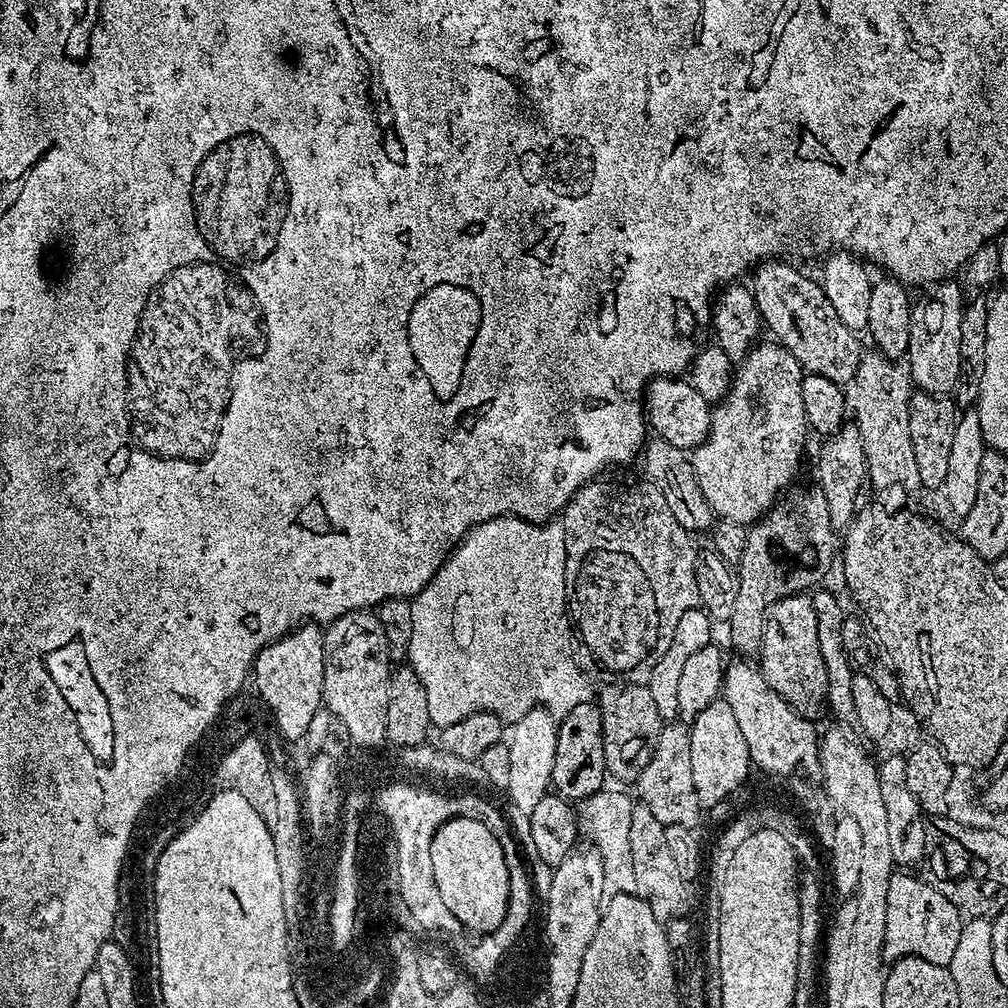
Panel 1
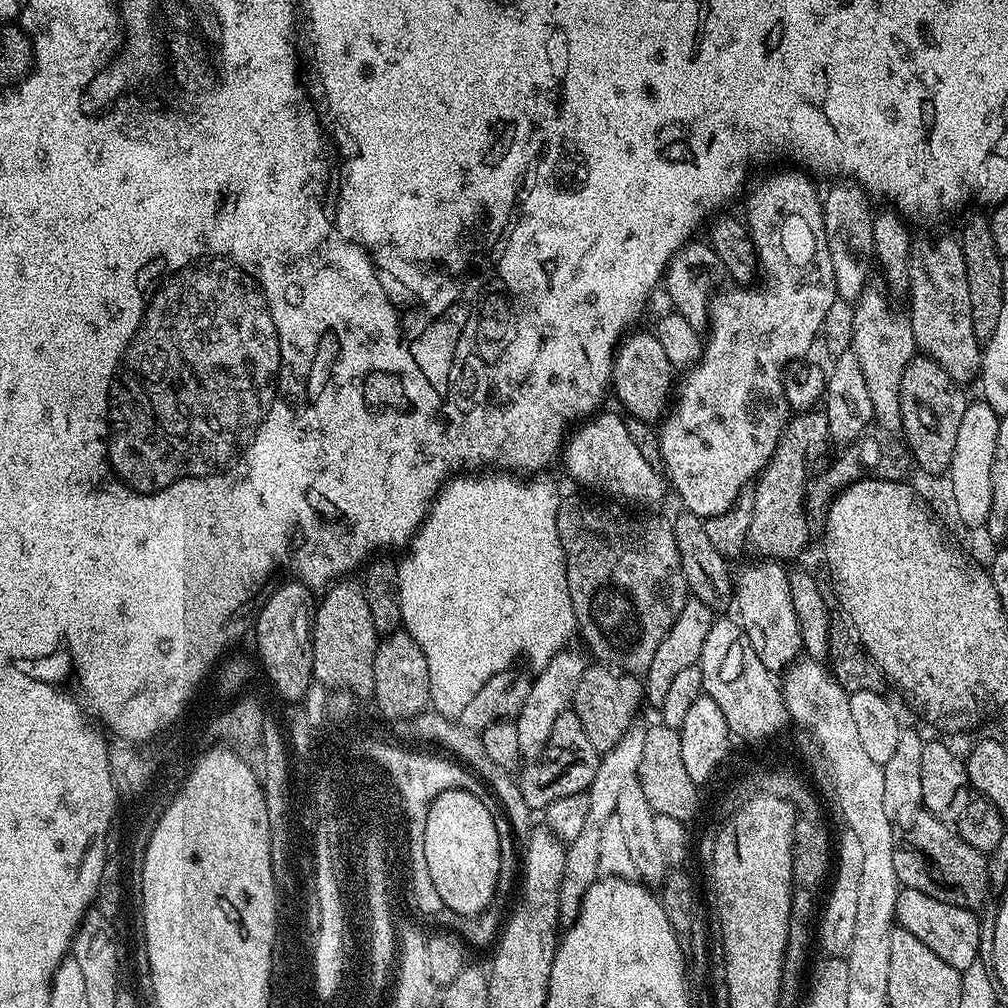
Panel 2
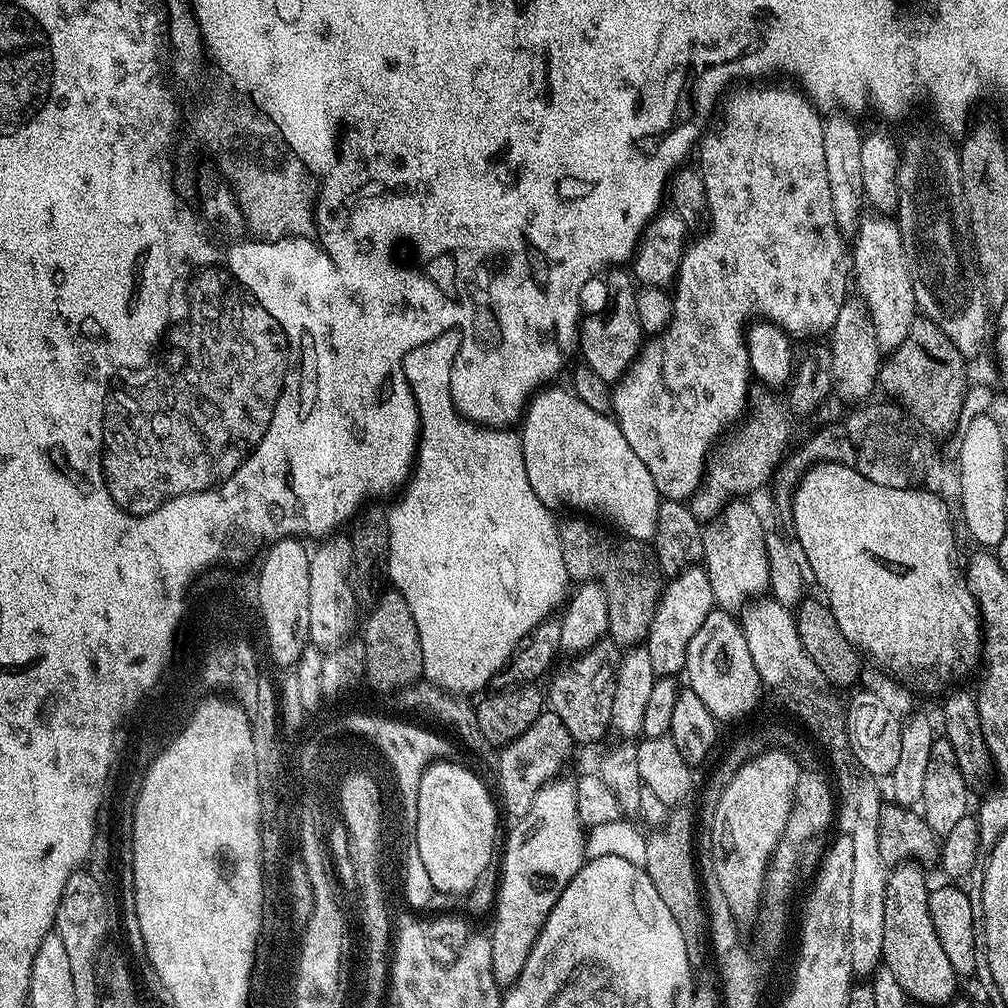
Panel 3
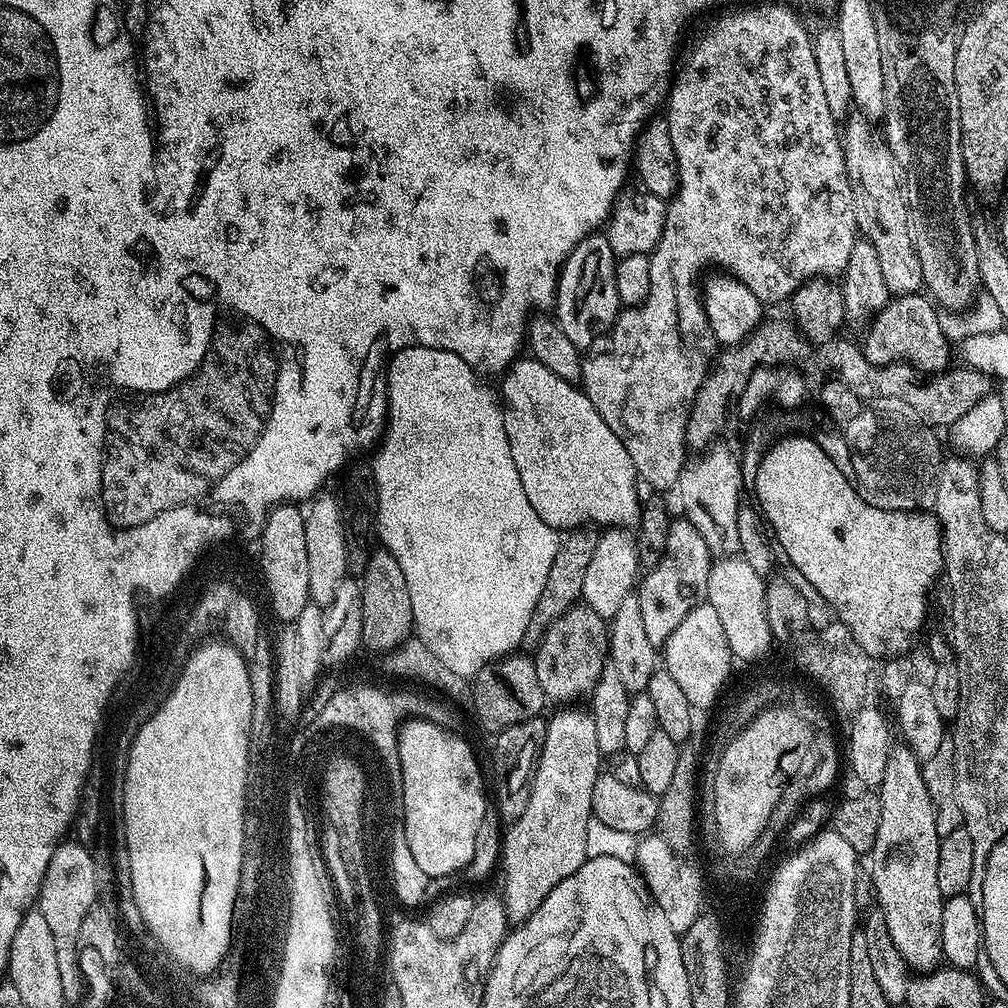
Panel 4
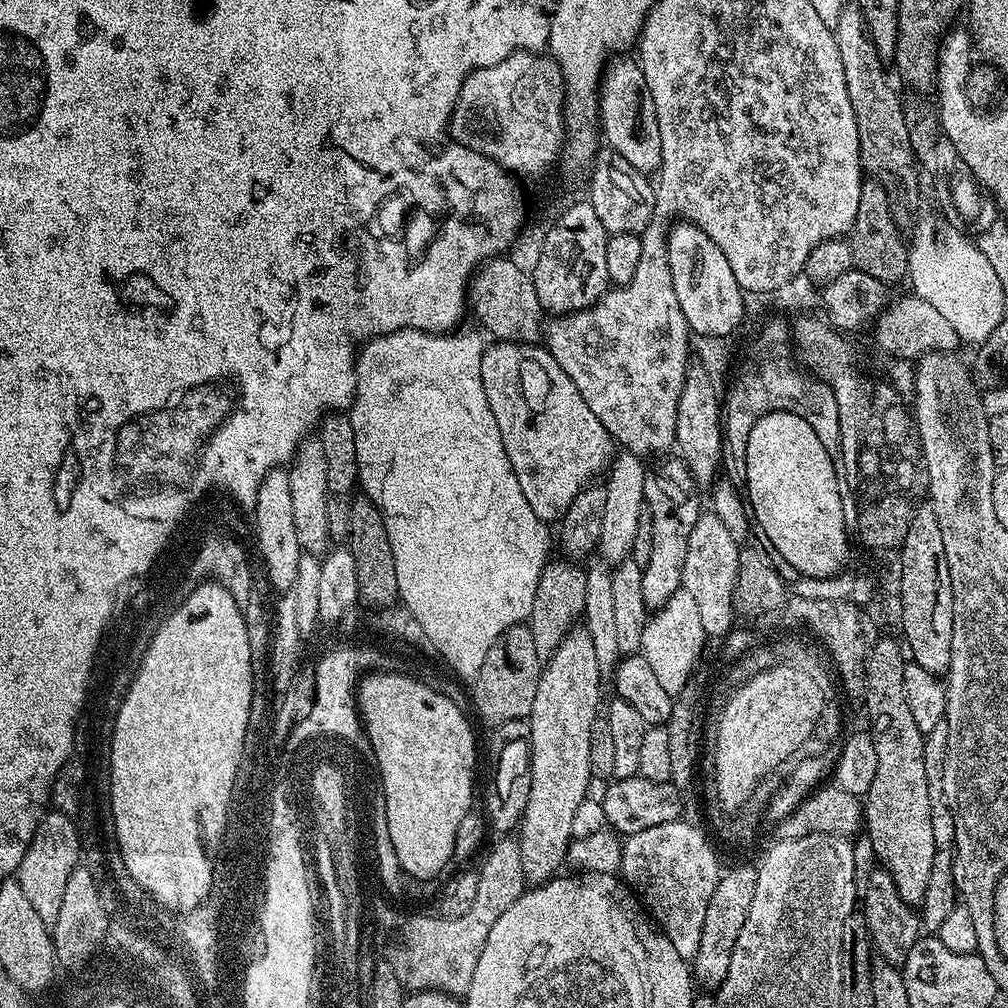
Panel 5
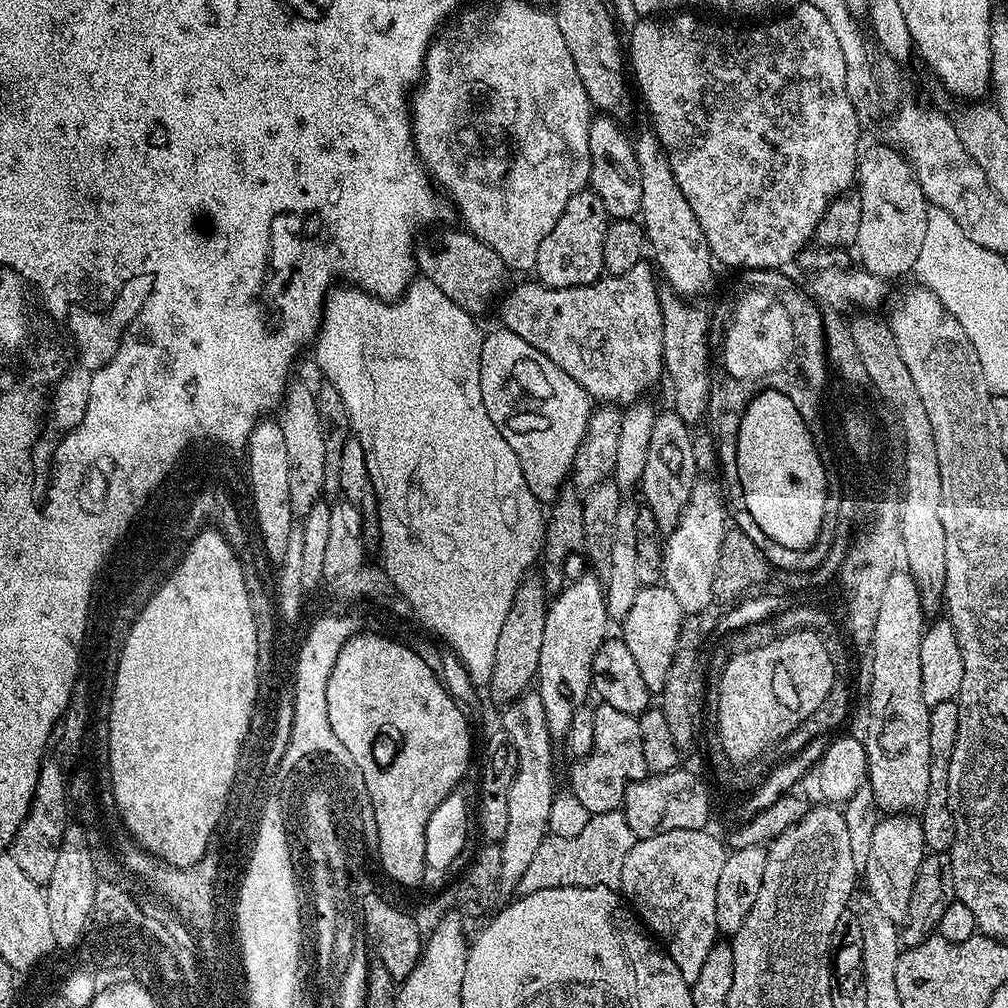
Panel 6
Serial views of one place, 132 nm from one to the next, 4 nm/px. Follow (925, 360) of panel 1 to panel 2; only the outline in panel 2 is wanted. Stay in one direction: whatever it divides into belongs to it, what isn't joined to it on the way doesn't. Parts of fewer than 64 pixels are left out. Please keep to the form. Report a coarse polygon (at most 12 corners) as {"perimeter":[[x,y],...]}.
{"perimeter":[[955,235],[913,239],[917,349],[954,382],[980,374]]}

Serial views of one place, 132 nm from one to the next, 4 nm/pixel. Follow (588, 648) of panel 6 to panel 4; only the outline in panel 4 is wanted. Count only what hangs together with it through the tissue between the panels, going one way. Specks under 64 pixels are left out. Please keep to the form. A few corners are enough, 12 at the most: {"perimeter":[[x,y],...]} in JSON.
{"perimeter":[[591,711],[548,729],[502,899],[519,926],[588,859],[602,757]]}

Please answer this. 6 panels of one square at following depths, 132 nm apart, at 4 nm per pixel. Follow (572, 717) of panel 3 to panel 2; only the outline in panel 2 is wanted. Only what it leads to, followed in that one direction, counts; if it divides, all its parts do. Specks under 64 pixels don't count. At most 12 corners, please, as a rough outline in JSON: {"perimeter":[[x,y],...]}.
{"perimeter":[[585,667],[570,708],[594,750],[610,751],[644,700],[635,675]]}

